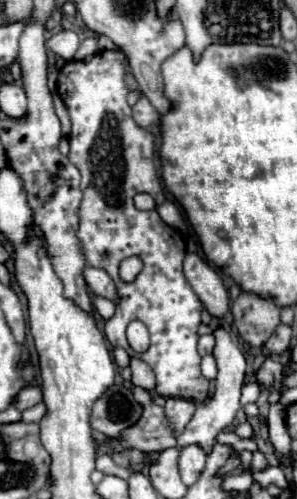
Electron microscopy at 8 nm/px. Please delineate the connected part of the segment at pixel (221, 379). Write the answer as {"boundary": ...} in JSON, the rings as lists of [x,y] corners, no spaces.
{"boundary":[[[219,328],[213,332],[217,344],[215,344],[215,350],[213,350],[213,356],[217,360],[217,368],[219,368],[219,374],[215,378],[215,394],[203,402],[201,408],[195,410],[191,422],[187,424],[185,432],[177,438],[177,444],[179,446],[189,446],[189,444],[199,444],[203,446],[207,452],[211,450],[211,446],[215,444],[215,436],[225,430],[227,426],[231,426],[233,418],[235,418],[235,412],[241,408],[239,404],[239,398],[241,398],[241,388],[243,388],[243,382],[245,382],[245,372],[247,372],[247,362],[245,362],[245,356],[241,354],[239,346],[233,344],[231,336]]]}

